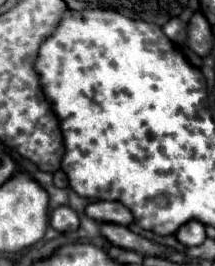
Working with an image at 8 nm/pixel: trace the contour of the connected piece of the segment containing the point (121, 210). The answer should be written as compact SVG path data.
M95 201L87 205L87 215L97 223L117 223L117 225L131 225L135 217L123 203L119 201Z

